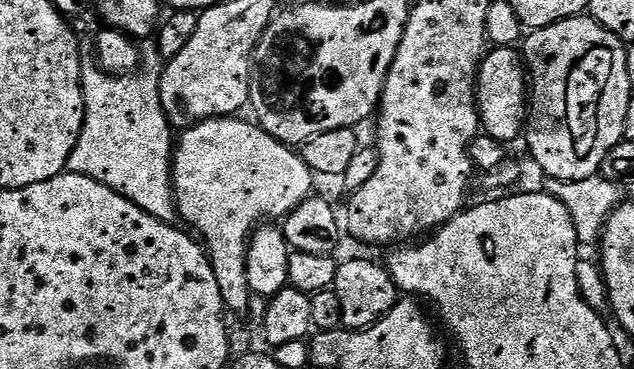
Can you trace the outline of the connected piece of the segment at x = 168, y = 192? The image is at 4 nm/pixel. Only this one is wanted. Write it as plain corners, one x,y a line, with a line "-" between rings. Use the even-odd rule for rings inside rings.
152,103
141,108
141,114
135,120
125,120
125,124
121,118
115,116
109,122
109,126
101,126
101,118
91,114
91,118
85,118
81,123
81,133
77,136
75,146
69,155
68,171
91,178
115,190
156,220
176,221
179,213
171,171
171,161
175,151
175,136
172,134
174,135
165,113

